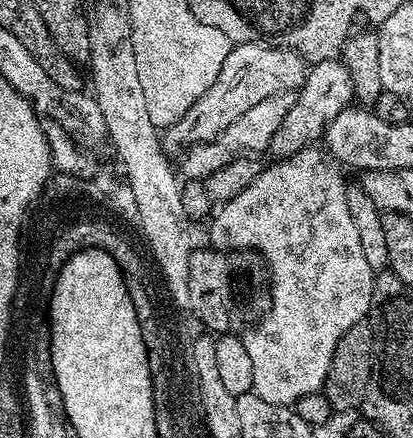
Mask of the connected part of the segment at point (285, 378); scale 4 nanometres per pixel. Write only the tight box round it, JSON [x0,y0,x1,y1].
[209,146,376,406]

